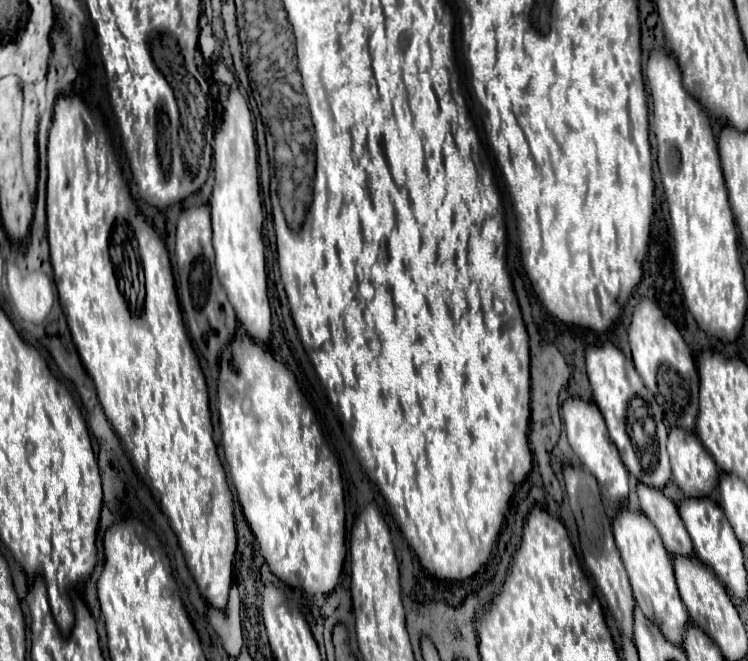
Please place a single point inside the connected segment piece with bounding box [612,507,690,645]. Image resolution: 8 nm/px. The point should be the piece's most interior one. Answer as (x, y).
(649, 565)

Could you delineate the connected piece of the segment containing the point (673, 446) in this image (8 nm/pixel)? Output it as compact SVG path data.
M670 429L668 453L672 463L672 479L690 497L710 495L718 481L716 461L708 457L704 445L694 431Z

